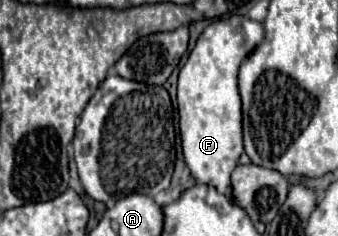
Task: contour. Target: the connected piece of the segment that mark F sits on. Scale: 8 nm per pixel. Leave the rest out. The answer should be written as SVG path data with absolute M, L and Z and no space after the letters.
M231 16L225 20L211 22L201 36L197 38L195 48L191 50L187 62L179 72L179 88L177 88L177 102L179 102L179 128L181 128L181 146L185 162L191 170L191 176L197 182L213 184L217 192L231 196L231 172L237 166L239 156L243 154L242 132L242 102L239 96L238 71L243 58L261 44L265 36L263 24L255 22L245 16Z

